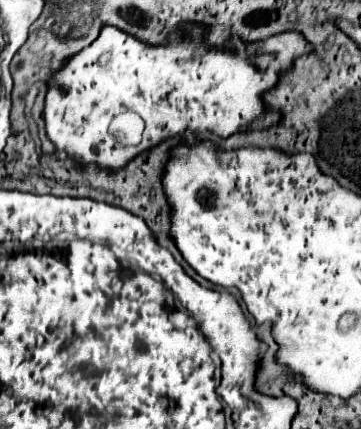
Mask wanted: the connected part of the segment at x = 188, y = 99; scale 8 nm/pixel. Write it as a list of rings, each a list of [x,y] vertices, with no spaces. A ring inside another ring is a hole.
[[[102,25],[100,35],[94,39],[92,45],[84,47],[82,51],[74,53],[72,57],[64,59],[62,67],[52,73],[46,81],[48,91],[44,99],[44,131],[46,137],[54,143],[56,151],[64,151],[70,159],[76,161],[78,167],[86,167],[94,163],[100,169],[122,169],[132,161],[138,153],[156,147],[158,143],[166,141],[168,137],[180,135],[186,129],[194,131],[212,131],[218,137],[230,137],[240,133],[240,129],[252,129],[252,125],[260,125],[260,129],[268,129],[268,125],[276,125],[280,121],[280,111],[268,109],[264,105],[262,95],[276,87],[280,73],[288,71],[300,55],[308,53],[312,45],[308,45],[306,37],[296,31],[278,33],[264,41],[244,43],[238,37],[230,35],[224,45],[208,47],[206,45],[208,29],[204,25],[180,25],[178,33],[168,33],[166,45],[150,45],[144,43],[126,31]],[[256,55],[274,55],[274,61],[268,69],[260,71],[256,65],[250,63],[250,57]],[[124,111],[134,111],[142,115],[146,121],[143,140],[140,147],[122,147],[108,135],[108,123]]]

